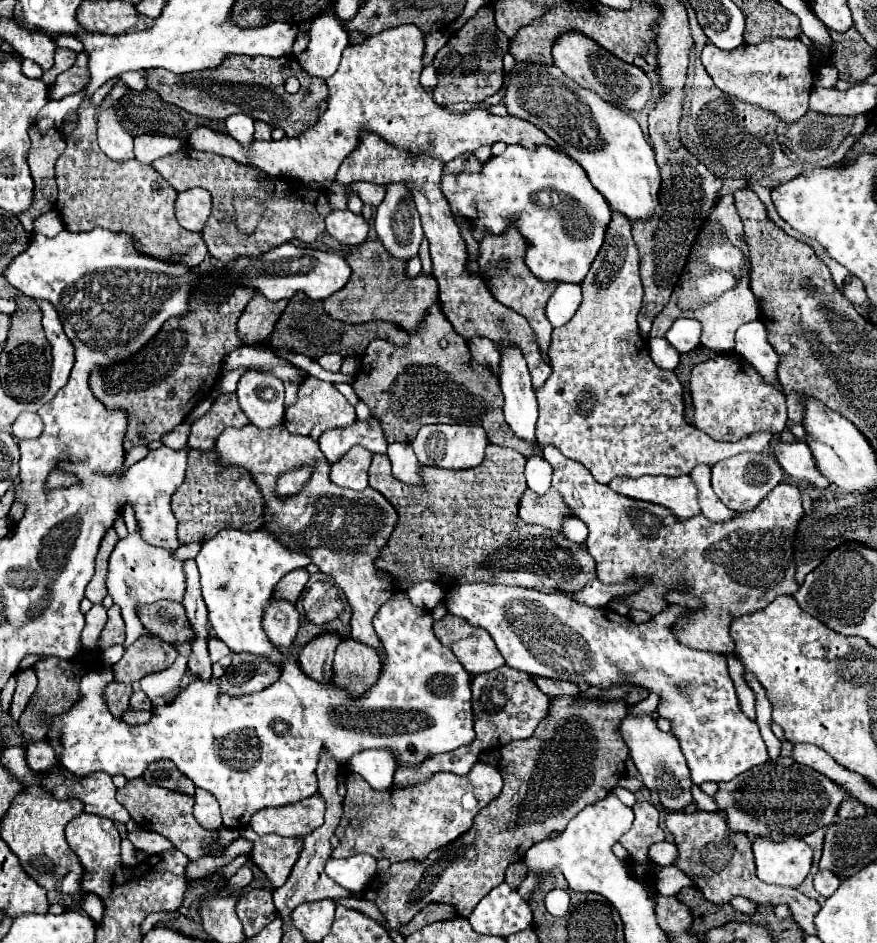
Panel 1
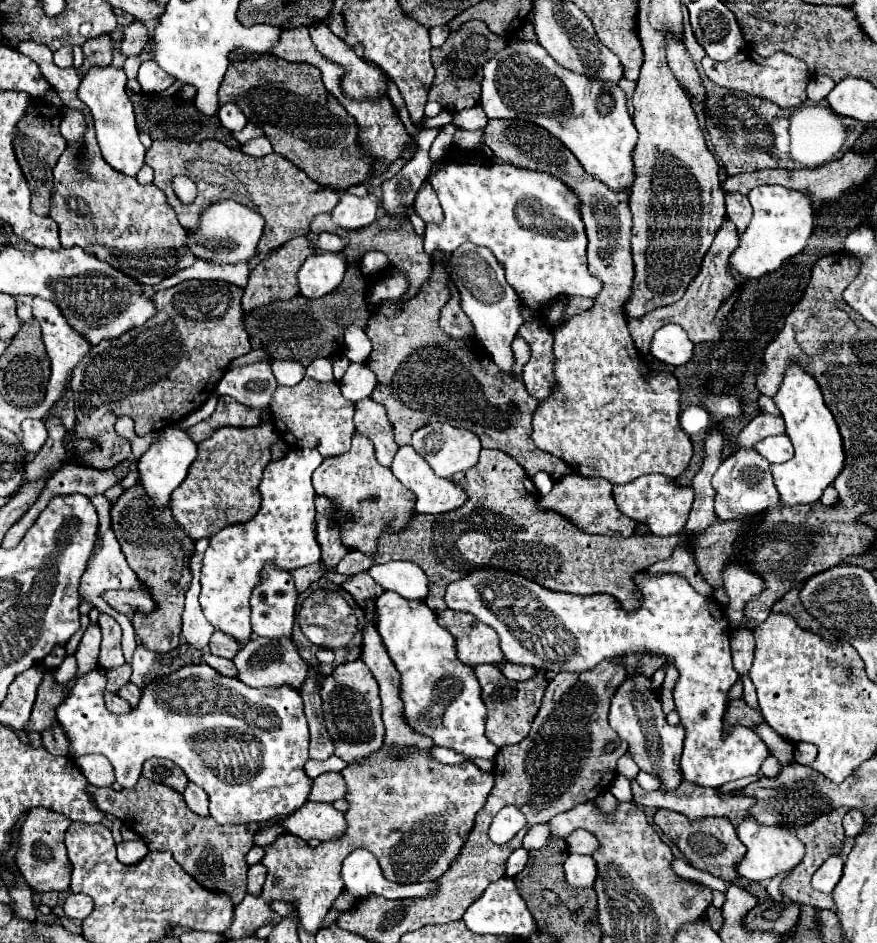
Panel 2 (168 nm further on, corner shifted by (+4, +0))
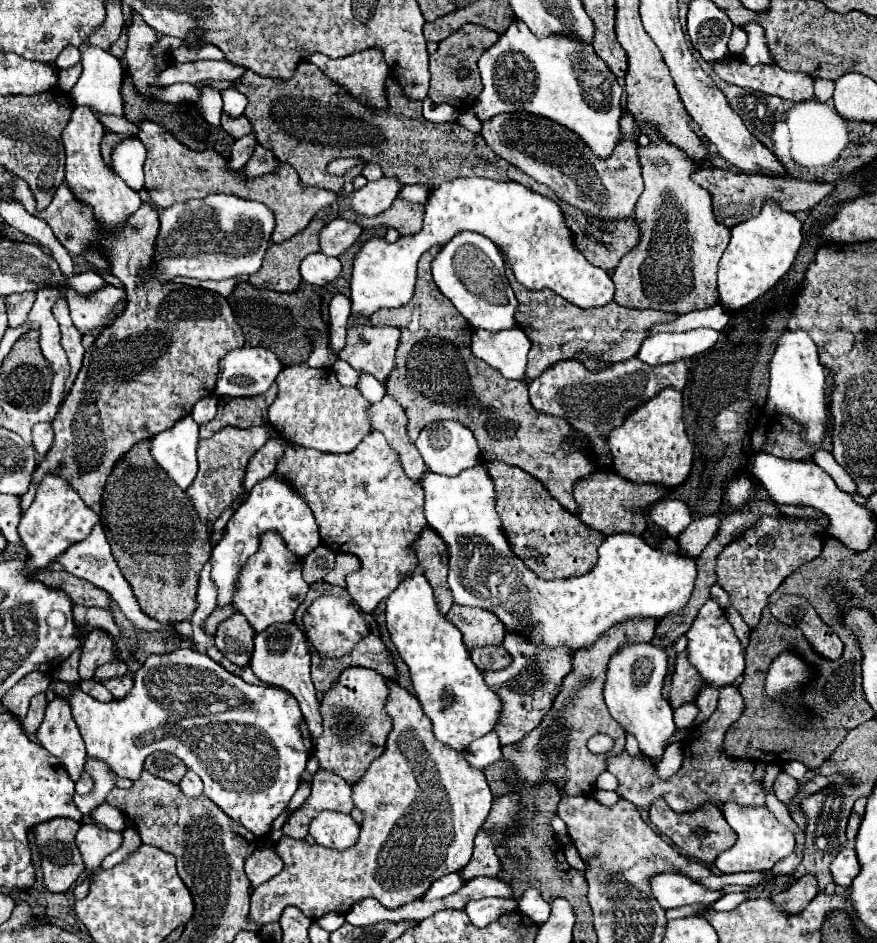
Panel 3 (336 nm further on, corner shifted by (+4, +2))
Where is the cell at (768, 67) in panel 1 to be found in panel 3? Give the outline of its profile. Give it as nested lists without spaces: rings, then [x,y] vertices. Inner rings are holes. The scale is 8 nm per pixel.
[[[728,57],[722,61],[714,61],[712,67],[720,79],[724,79],[726,83],[732,83],[732,85],[748,87],[748,89],[754,89],[754,91],[760,91],[766,95],[776,95],[776,97],[782,97],[782,99],[788,99],[794,103],[814,99],[814,89],[812,89],[814,79],[810,75],[800,73],[800,71],[784,71],[778,65],[754,65],[752,67],[742,57]]]

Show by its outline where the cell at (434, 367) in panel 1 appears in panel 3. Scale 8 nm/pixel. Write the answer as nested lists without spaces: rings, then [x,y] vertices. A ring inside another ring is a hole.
[[[432,247],[420,257],[416,291],[408,305],[398,309],[380,309],[370,317],[372,325],[396,325],[402,331],[396,365],[386,379],[386,393],[406,411],[408,439],[414,443],[422,427],[432,421],[460,421],[476,435],[484,461],[496,459],[524,469],[536,477],[564,509],[576,513],[572,483],[590,475],[594,465],[584,453],[566,453],[562,449],[564,439],[572,433],[568,421],[534,411],[528,399],[526,381],[508,381],[494,367],[474,357],[470,349],[474,329],[456,311],[452,301],[440,295],[440,289],[432,279],[430,263],[438,251],[438,247]]]

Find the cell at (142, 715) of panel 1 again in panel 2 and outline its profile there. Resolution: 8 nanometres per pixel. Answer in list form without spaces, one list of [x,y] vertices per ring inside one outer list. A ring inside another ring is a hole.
[[[104,691],[104,701],[106,701],[108,711],[112,711],[112,713],[116,713],[116,715],[122,715],[122,713],[128,713],[128,711],[130,711],[128,701],[124,701],[122,697],[118,697],[116,693]]]

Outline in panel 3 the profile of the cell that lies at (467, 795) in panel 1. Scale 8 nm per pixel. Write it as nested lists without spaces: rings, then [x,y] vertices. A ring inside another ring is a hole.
[[[386,679],[386,685],[390,693],[384,711],[392,719],[392,731],[388,735],[386,749],[352,785],[352,801],[364,815],[360,825],[360,839],[354,847],[336,851],[320,845],[310,845],[304,839],[296,841],[292,837],[282,837],[274,849],[284,867],[276,877],[252,891],[248,913],[252,923],[266,925],[278,921],[284,907],[288,905],[298,907],[312,921],[330,911],[346,915],[350,907],[364,897],[374,897],[384,903],[384,907],[394,909],[420,899],[436,879],[460,871],[470,861],[474,837],[492,807],[492,791],[488,781],[482,771],[476,771],[466,763],[462,753],[434,739],[430,729],[432,723],[428,723],[428,717],[420,711],[418,699],[412,693],[400,687],[394,679]]]

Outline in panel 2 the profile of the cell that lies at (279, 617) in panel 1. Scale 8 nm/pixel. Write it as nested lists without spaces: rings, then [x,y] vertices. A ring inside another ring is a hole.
[[[266,565],[260,575],[260,585],[252,591],[250,607],[252,607],[252,633],[260,637],[284,637],[292,635],[294,615],[296,615],[298,593],[292,581],[292,575],[286,569],[276,569],[276,565]]]

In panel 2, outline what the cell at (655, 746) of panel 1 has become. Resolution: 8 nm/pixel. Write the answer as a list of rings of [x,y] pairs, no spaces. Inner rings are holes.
[[[634,673],[626,677],[610,705],[610,727],[620,735],[620,739],[628,741],[628,753],[636,761],[636,765],[642,771],[648,771],[652,775],[658,775],[664,783],[662,791],[676,789],[682,781],[680,773],[680,755],[682,755],[682,743],[684,743],[684,727],[672,727],[666,721],[666,715],[662,713],[662,705],[652,689],[652,679],[644,677],[640,673]]]

